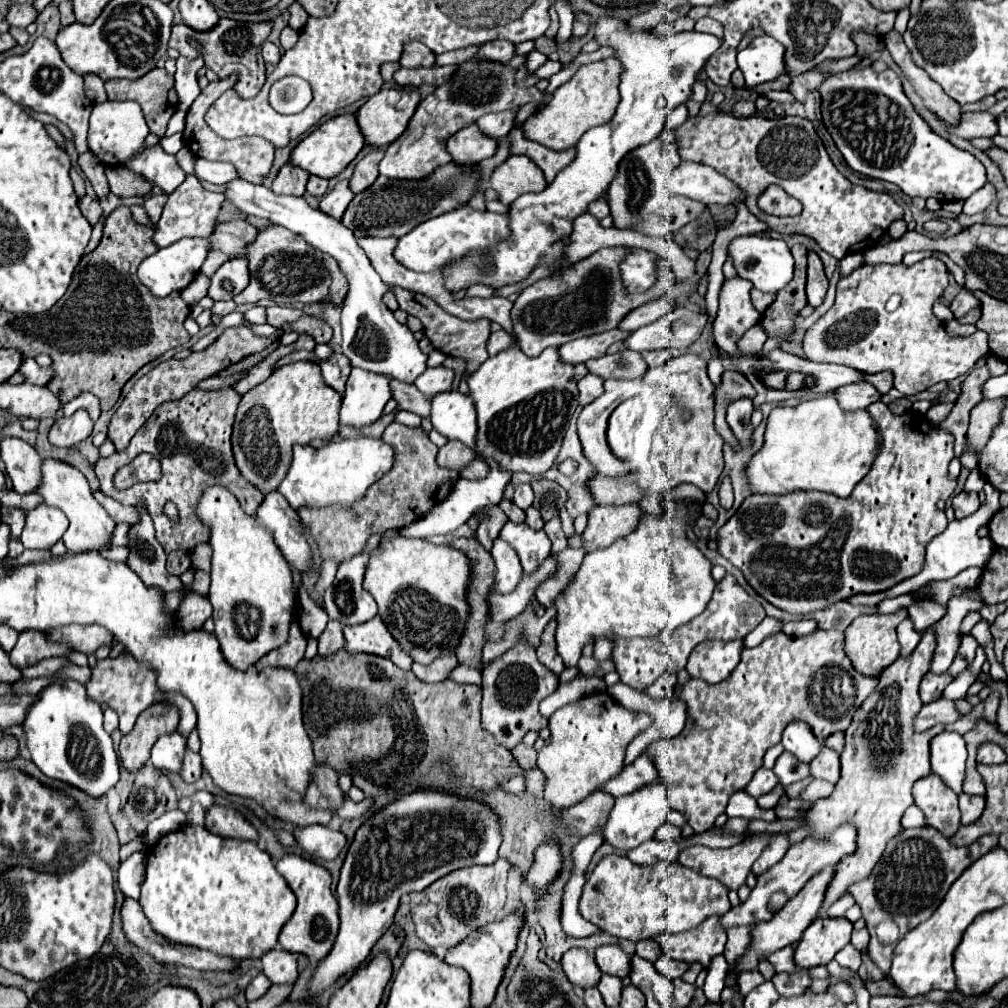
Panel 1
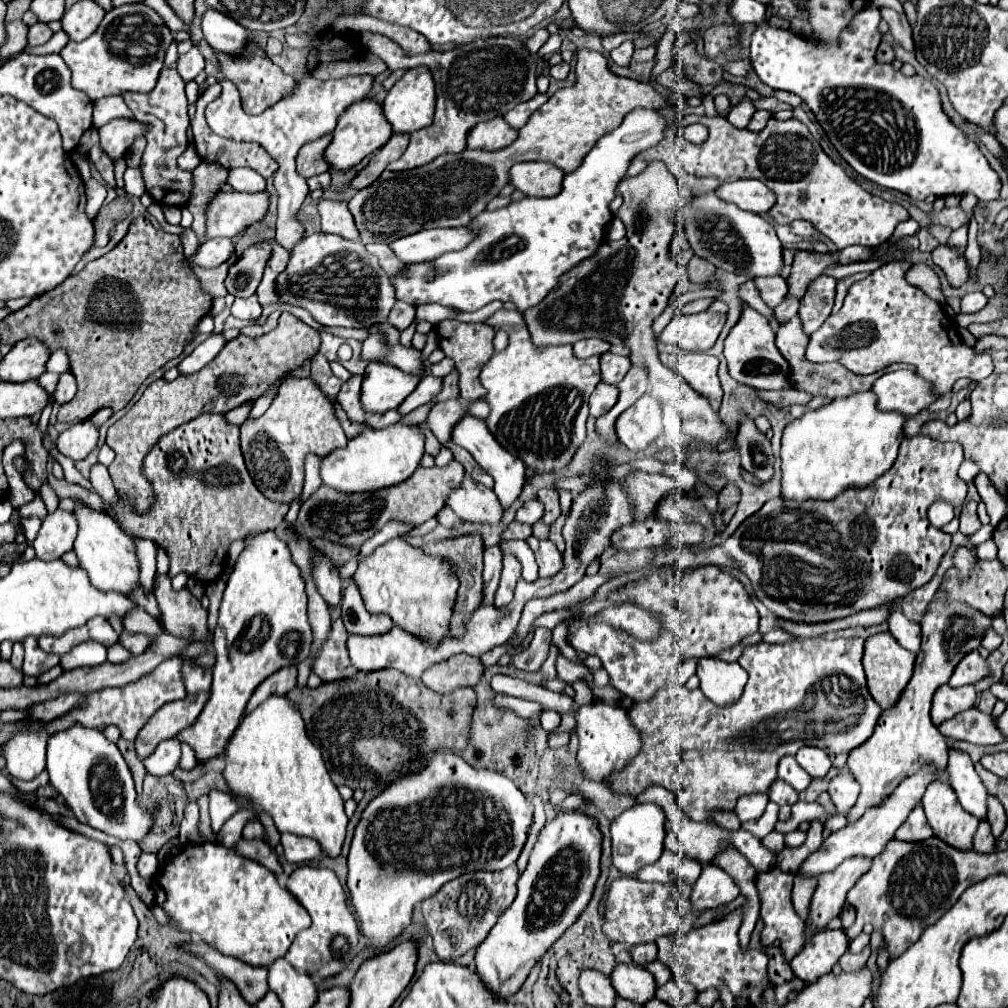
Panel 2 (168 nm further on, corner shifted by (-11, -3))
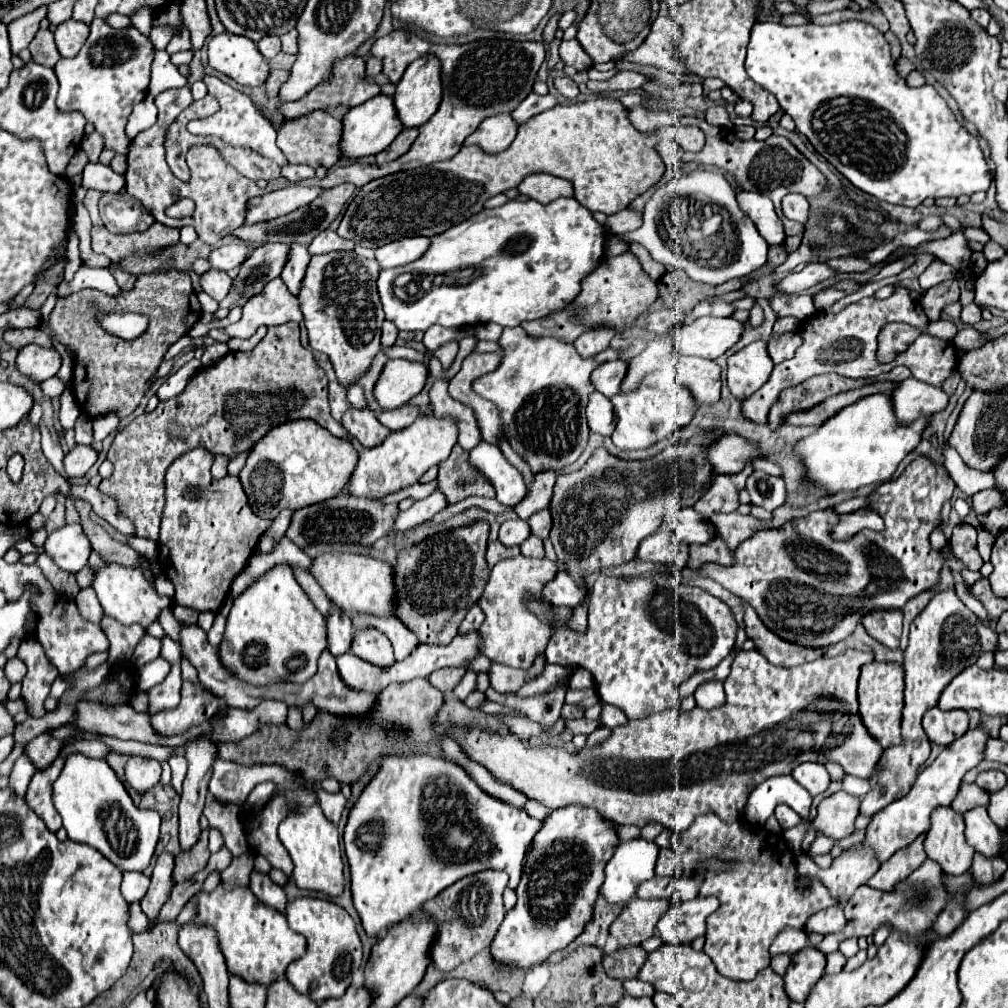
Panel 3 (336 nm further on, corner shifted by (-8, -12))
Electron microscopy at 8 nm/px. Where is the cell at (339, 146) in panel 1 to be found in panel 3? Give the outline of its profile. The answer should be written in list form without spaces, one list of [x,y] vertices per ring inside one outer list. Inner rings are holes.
[[[374,96],[360,106],[350,108],[342,118],[342,138],[340,138],[340,158],[364,158],[374,156],[390,146],[390,142],[402,132],[398,116],[394,112],[394,102],[388,96]]]

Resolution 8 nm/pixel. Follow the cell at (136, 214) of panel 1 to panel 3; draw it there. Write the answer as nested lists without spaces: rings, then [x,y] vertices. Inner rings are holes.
[[[208,270],[200,276],[200,284],[208,296],[212,296],[216,302],[222,302],[230,292],[232,278],[222,270]]]

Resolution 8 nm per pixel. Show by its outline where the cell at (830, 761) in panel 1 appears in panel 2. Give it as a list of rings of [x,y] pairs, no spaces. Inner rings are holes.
[[[843,771],[835,779],[829,781],[829,797],[833,805],[837,807],[839,815],[847,815],[847,811],[853,807],[859,795],[859,783],[853,779],[851,773]]]

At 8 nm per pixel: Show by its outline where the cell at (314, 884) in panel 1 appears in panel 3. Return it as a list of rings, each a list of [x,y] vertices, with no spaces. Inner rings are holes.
[[[298,896],[296,900],[288,902],[286,918],[290,928],[306,938],[304,956],[294,960],[286,968],[286,978],[290,980],[290,984],[300,994],[312,996],[312,1000],[318,1004],[322,1000],[342,996],[352,984],[352,974],[356,968],[360,968],[362,960],[362,944],[354,928],[352,916],[332,900]]]

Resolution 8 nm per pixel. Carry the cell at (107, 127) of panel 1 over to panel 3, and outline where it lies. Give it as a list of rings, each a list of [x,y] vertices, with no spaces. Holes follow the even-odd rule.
[[[94,18],[90,24],[90,36],[84,42],[82,50],[74,58],[60,58],[58,64],[54,66],[54,72],[60,82],[60,92],[58,92],[58,108],[62,110],[80,110],[88,122],[96,126],[96,132],[104,138],[104,148],[126,154],[130,141],[124,134],[126,118],[132,112],[134,104],[142,102],[148,94],[148,84],[150,84],[150,66],[154,60],[154,44],[148,36],[144,36],[140,30],[134,26],[128,28],[112,28],[108,26],[102,18]]]

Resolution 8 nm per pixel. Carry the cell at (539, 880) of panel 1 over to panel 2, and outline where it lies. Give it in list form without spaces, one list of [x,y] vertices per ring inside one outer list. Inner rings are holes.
[[[579,811],[559,813],[545,823],[529,855],[527,869],[519,877],[517,899],[477,947],[477,973],[495,995],[503,999],[515,995],[531,967],[585,911],[601,875],[601,839],[597,821]]]

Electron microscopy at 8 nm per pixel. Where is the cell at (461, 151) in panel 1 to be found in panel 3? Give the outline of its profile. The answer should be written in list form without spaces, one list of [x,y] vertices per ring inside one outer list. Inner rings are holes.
[[[510,114],[506,116],[494,116],[488,118],[480,124],[480,128],[476,132],[472,132],[466,140],[464,146],[480,146],[486,154],[500,154],[504,152],[516,138],[516,122],[510,118]]]

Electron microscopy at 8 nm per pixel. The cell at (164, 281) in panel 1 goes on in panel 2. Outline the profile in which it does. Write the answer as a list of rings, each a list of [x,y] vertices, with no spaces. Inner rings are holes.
[[[209,239],[207,243],[199,245],[199,251],[187,263],[199,267],[217,267],[225,263],[233,253],[235,253],[235,243],[231,239]]]

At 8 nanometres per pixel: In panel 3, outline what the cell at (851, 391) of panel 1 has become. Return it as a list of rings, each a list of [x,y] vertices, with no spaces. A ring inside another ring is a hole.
[[[906,378],[890,392],[890,400],[896,418],[902,424],[912,424],[918,418],[944,410],[948,404],[948,394],[942,388],[934,388],[916,378]]]

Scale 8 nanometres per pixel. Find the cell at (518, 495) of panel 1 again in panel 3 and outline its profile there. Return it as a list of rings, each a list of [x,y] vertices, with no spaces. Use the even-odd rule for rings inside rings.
[[[506,520],[500,526],[500,534],[498,540],[506,546],[514,546],[514,544],[522,544],[526,538],[530,536],[530,524],[526,520]]]

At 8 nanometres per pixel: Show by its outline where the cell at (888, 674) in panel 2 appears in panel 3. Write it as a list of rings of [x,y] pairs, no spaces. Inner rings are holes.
[[[876,662],[862,666],[860,684],[858,684],[858,700],[862,722],[866,722],[868,732],[880,740],[884,748],[890,744],[900,744],[900,716],[904,706],[904,668],[898,662]]]

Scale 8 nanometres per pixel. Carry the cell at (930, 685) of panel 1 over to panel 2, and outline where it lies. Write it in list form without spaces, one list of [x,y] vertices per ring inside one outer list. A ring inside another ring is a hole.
[[[943,685],[935,691],[931,705],[931,719],[939,727],[943,721],[955,717],[957,713],[971,709],[975,701],[977,701],[977,691],[973,685],[965,685],[959,689],[951,689],[949,685]]]

